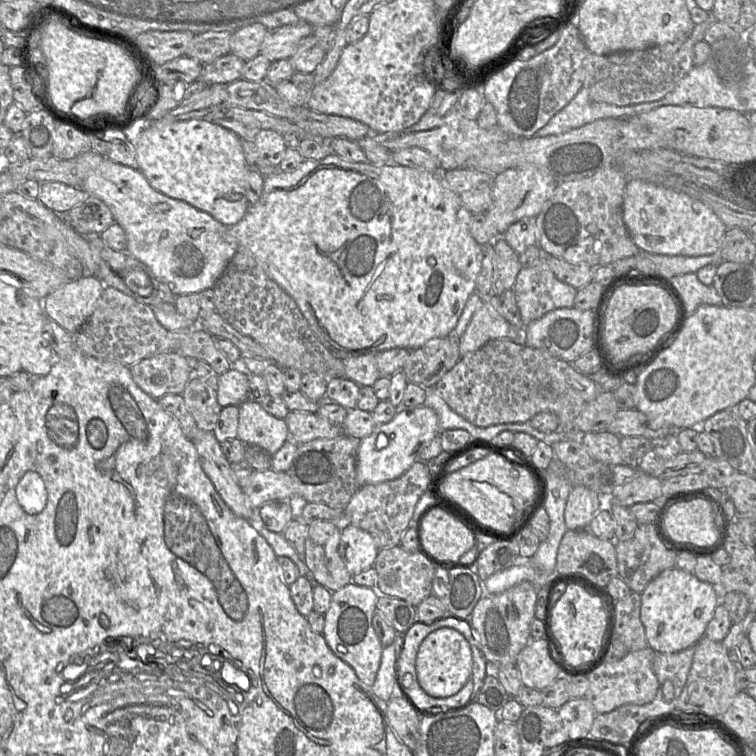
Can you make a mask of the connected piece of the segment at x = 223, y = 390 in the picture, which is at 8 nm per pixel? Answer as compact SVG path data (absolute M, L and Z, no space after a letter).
M232 367L227 372L219 375L217 401L224 408L227 406L240 406L247 400L250 375L242 367Z

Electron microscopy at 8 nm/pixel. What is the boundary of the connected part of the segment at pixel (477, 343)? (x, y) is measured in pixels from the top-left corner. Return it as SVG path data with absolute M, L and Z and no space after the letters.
M483 299L483 304L475 311L460 337L461 358L494 339L510 339L515 343L526 345L525 328L517 329L509 324L488 301Z

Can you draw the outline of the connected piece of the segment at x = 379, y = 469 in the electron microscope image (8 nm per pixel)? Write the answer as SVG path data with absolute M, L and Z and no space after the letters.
M426 405L399 408L390 422L377 425L370 435L359 441L356 465L359 486L378 484L400 477L419 459L424 447L439 435L439 420L433 409Z

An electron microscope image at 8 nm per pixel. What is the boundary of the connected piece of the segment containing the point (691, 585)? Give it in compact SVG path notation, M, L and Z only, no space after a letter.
M669 568L652 579L641 592L640 620L648 646L656 653L675 653L695 646L720 603L718 587L699 580L694 573Z

